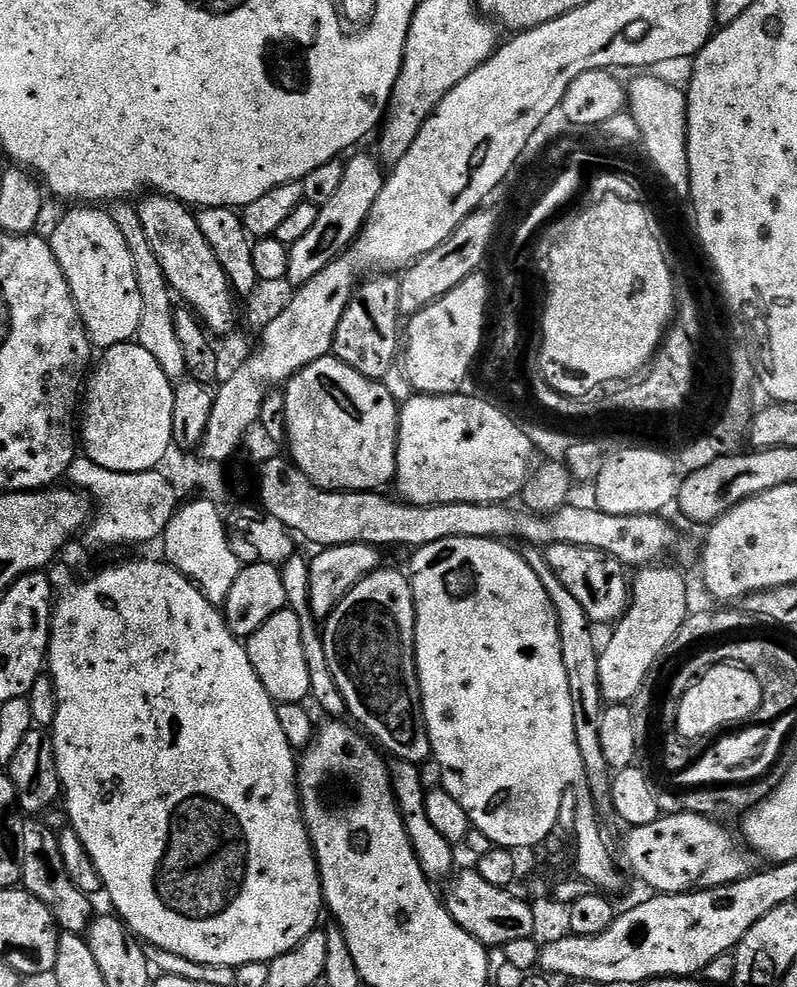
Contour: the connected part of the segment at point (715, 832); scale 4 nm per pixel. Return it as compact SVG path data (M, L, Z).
M698 814L660 815L654 822L633 828L627 833L629 836L624 840L623 867L629 873L632 871L646 887L652 888L648 890L665 896L678 896L681 892L694 892L705 888L721 888L724 884L743 880L754 871L753 857L749 849L737 837L736 841L724 828L727 827L723 823Z

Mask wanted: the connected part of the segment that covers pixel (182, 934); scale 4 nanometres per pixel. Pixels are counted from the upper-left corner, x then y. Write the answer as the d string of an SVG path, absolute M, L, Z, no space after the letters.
M128 560L125 564L116 564L113 568L104 568L92 581L84 580L81 584L72 584L64 593L57 595L54 600L52 614L52 636L48 640L47 671L52 677L52 683L56 685L56 721L50 726L50 735L54 742L54 754L56 755L56 769L60 775L62 789L62 804L68 807L67 823L76 831L78 838L82 838L82 846L86 846L86 854L94 862L94 866L100 875L100 883L103 891L108 891L112 899L115 915L127 924L134 935L140 937L144 944L153 944L162 950L170 950L170 954L178 954L178 958L190 958L190 962L202 962L206 966L230 966L238 969L243 964L250 962L262 962L268 964L274 958L294 950L303 942L310 933L317 931L320 920L320 911L325 911L324 891L320 881L320 867L316 861L316 855L312 849L312 839L308 837L308 827L304 824L304 809L300 806L300 789L298 787L298 756L286 742L286 734L282 734L282 726L278 723L276 713L276 701L266 694L266 686L262 686L262 678L254 670L254 666L248 657L247 647L228 629L228 623L224 621L223 611L207 600L191 580L183 576L178 569L165 562L158 560Z

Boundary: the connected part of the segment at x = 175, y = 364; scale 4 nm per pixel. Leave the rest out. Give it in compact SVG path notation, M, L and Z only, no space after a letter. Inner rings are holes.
M115 201L109 209L111 218L117 223L122 233L122 238L129 247L130 258L134 263L134 274L137 275L138 290L141 291L142 317L137 332L137 343L154 355L161 366L162 372L174 382L181 381L186 375L185 354L182 351L181 342L178 340L174 312L176 309L174 294L168 287L168 280L162 273L162 266L158 263L150 242L147 241L146 230L142 227L141 219L138 218L135 205L129 201Z

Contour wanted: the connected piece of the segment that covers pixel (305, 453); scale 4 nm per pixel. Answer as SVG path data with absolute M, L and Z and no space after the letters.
M329 354L318 358L318 362L310 362L310 366L306 366L297 376L293 376L283 389L283 393L285 398L285 420L288 423L286 448L292 451L290 453L292 463L302 470L302 474L306 474L306 478L310 478L312 484L317 484L319 488L327 488L329 492L374 492L387 489L387 484L389 487L395 481L401 405L396 402L383 382L371 380L362 374L358 374L358 370L346 366L341 360L337 360L335 356Z

